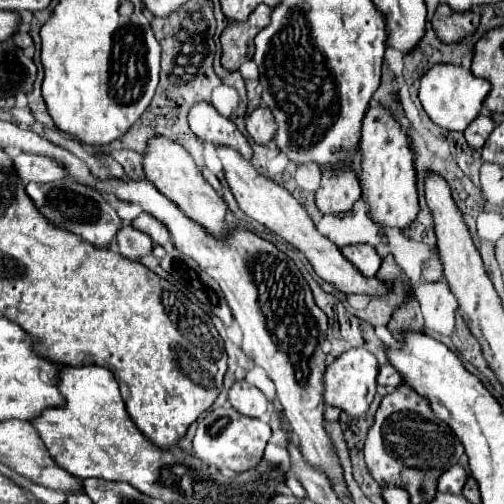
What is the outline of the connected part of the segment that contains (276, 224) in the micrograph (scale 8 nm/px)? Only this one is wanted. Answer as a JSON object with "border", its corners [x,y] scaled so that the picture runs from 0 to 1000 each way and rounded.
{"border":[[[429,292],[429,308],[440,319],[444,331],[444,351],[476,407],[476,415],[504,438],[512,438],[516,446],[524,446],[528,454],[536,454],[540,462],[548,462],[552,470],[560,470],[563,478],[571,478],[579,490],[587,490],[591,498],[603,502],[603,510],[615,518],[619,534],[631,542],[635,554],[663,562],[675,577],[683,581],[726,581],[726,585],[762,585],[770,577],[770,565],[750,558],[746,550],[730,554],[718,550],[718,542],[702,530],[694,530],[694,522],[679,510],[675,494],[639,462],[627,458],[619,435],[611,431],[607,415],[548,359],[536,359],[532,351],[524,351],[520,343],[512,343],[504,335],[504,327],[484,315],[468,296],[456,292]]]}

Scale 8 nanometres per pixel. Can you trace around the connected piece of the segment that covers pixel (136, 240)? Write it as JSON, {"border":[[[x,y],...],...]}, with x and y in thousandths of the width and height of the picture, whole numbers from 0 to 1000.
{"border":[[[242,450],[234,458],[230,486],[234,498],[254,514],[278,514],[302,498],[302,474],[266,450]]]}

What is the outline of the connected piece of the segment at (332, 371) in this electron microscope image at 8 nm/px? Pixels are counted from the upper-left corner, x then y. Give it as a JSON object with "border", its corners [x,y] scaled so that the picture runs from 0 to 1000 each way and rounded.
{"border":[[[694,692],[679,700],[679,708],[663,712],[643,744],[643,796],[647,804],[663,804],[690,823],[722,823],[746,780],[746,748],[750,748],[750,712],[726,692]]]}

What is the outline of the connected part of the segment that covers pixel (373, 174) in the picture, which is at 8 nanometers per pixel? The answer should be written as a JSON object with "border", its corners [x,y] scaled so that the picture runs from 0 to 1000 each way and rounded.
{"border":[[[738,208],[718,244],[718,327],[714,363],[718,387],[734,403],[734,431],[754,450],[810,450],[829,427],[829,375],[825,375],[825,308],[817,280],[782,236],[782,228],[758,212]]]}

